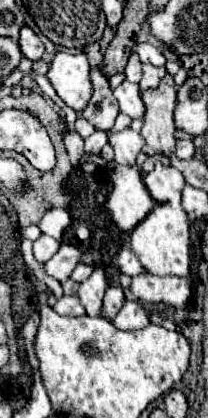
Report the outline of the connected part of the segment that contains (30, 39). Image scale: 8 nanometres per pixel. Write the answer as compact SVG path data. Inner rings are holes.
M23 27L23 29L21 29L19 49L21 49L21 53L23 53L27 59L31 59L31 61L39 61L41 55L45 53L43 43L41 43L39 37L35 35L35 31L31 31L29 27Z

